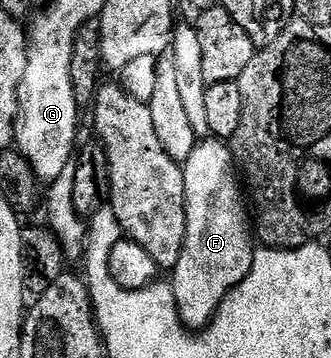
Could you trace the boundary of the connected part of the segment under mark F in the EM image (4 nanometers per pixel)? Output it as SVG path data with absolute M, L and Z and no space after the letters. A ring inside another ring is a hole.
M203 139L196 144L195 149L187 156L182 166L185 179L185 199L187 200L187 237L178 250L179 263L175 267L173 286L175 297L179 301L182 319L195 331L205 329L215 312L233 289L243 284L245 275L256 268L255 254L257 244L251 234L251 221L247 218L247 205L243 202L243 193L239 190L237 162L232 146L223 141Z

